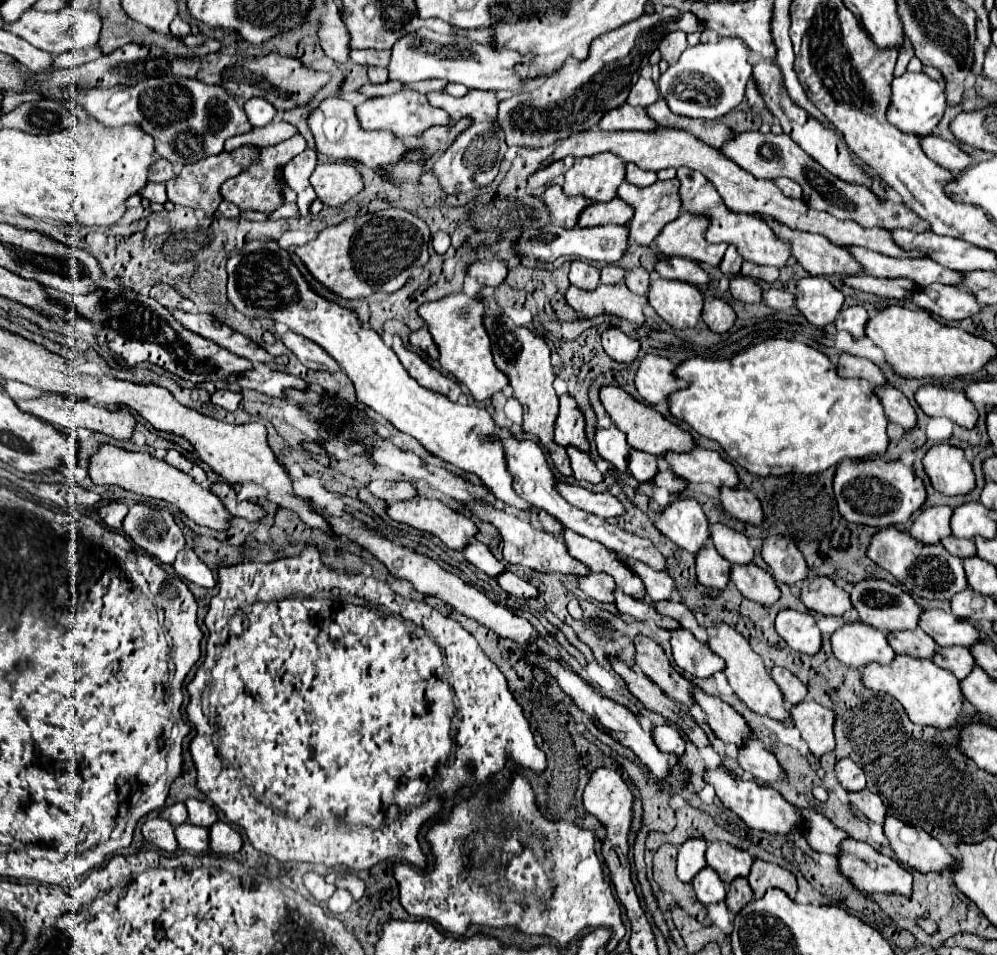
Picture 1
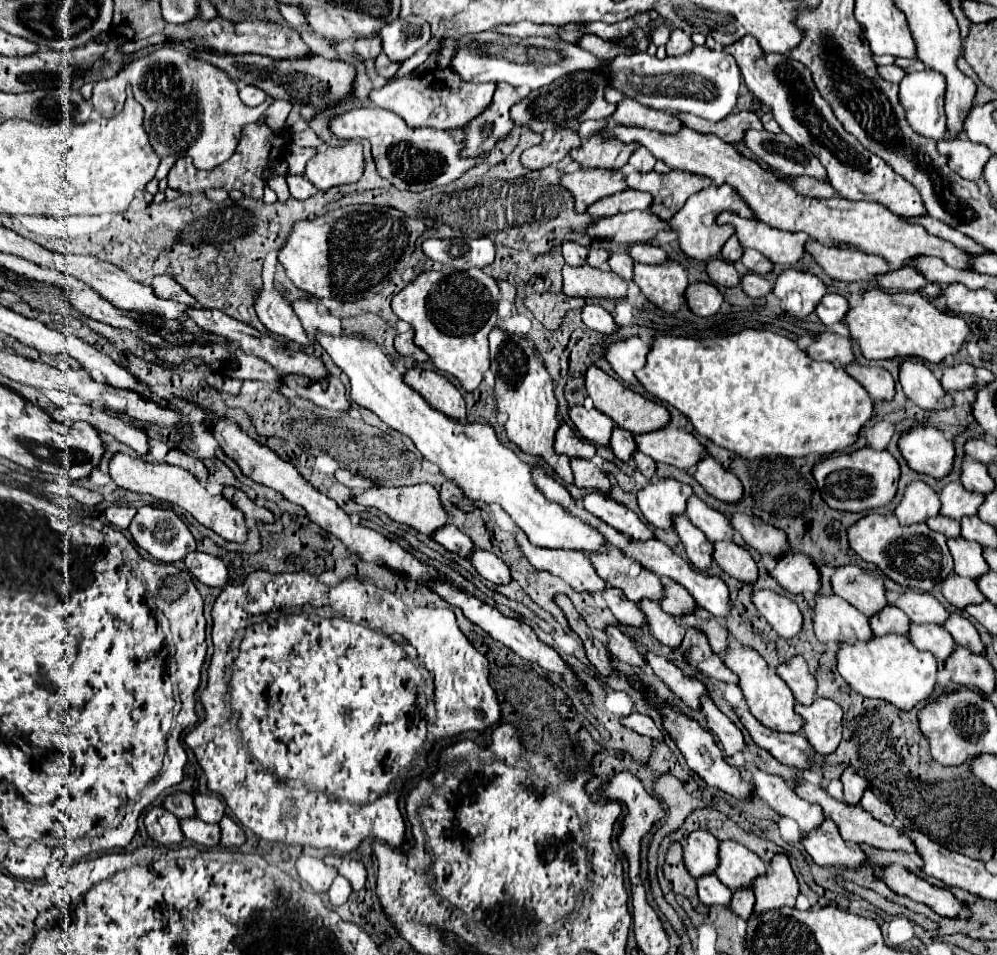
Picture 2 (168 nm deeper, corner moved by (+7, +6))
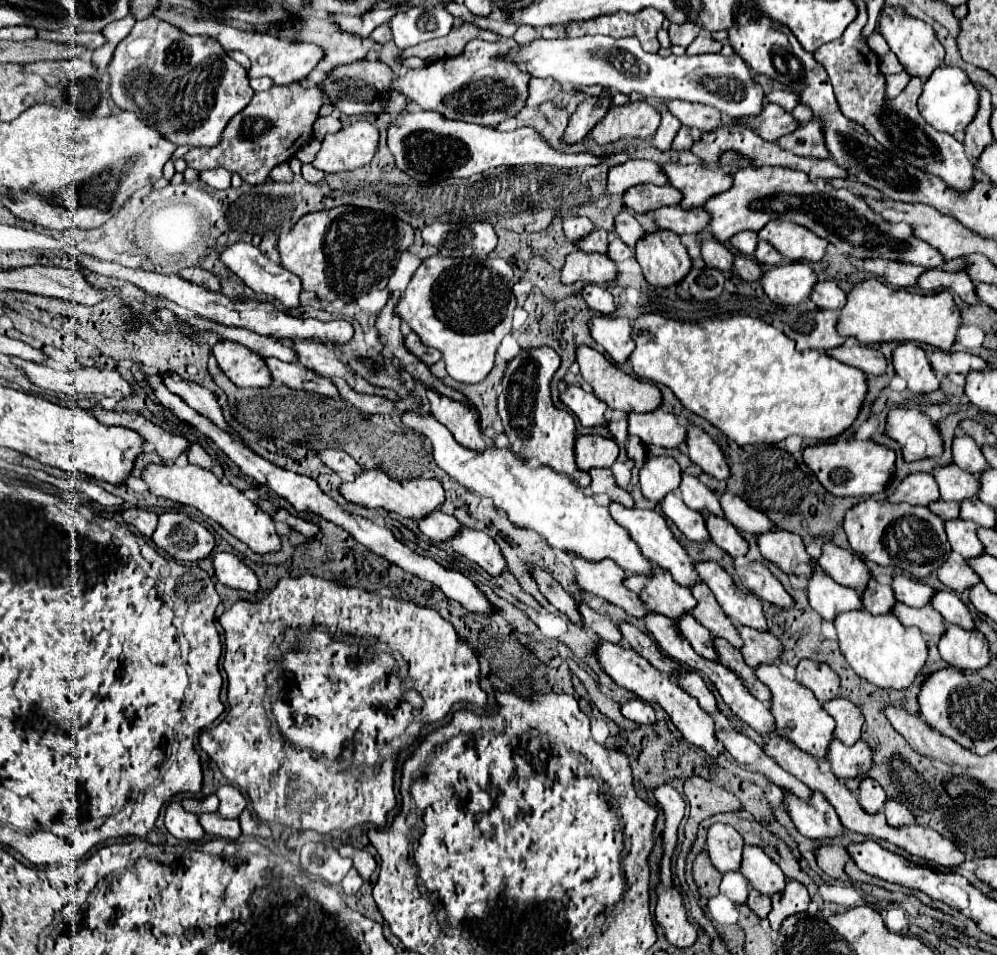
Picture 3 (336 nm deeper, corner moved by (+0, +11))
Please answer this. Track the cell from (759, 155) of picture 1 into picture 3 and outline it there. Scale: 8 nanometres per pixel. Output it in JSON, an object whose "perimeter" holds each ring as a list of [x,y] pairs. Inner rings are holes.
{"perimeter":[[[809,120],[795,132],[781,136],[777,140],[779,148],[789,150],[797,156],[807,156],[807,158],[829,158],[829,152],[821,140],[821,128],[817,128],[817,120]]]}

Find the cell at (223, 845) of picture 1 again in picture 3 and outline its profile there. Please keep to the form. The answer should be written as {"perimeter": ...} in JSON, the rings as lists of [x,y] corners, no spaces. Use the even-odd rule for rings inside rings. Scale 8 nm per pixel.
{"perimeter":[[[243,810],[243,812],[241,812],[239,824],[241,824],[243,836],[257,836],[257,834],[259,834],[259,822],[251,816],[249,810]]]}

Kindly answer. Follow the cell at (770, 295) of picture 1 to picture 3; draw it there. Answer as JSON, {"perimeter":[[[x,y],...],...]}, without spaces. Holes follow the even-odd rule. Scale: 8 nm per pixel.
{"perimeter":[[[737,256],[737,258],[735,258],[735,264],[733,264],[733,270],[735,270],[745,282],[759,282],[761,276],[763,276],[763,270],[759,268],[759,264],[753,262],[753,260],[747,258],[747,256]]]}

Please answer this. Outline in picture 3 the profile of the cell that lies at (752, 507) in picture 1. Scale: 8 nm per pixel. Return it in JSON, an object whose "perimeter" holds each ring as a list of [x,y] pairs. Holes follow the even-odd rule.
{"perimeter":[[[691,426],[687,432],[687,448],[689,448],[689,458],[695,462],[703,472],[717,480],[727,480],[729,478],[729,466],[725,460],[725,454],[721,448],[713,442],[709,434],[705,434],[701,428]]]}

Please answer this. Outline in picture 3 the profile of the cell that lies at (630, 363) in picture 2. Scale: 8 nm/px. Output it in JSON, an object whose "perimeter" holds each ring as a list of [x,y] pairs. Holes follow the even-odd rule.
{"perimeter":[[[595,316],[589,320],[589,328],[595,342],[599,342],[607,350],[617,366],[629,364],[629,358],[635,350],[635,340],[631,336],[633,328],[627,318]]]}

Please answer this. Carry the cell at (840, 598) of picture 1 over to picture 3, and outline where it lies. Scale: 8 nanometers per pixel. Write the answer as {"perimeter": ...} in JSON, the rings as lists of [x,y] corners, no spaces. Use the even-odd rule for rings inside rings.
{"perimeter":[[[773,528],[769,534],[763,534],[759,538],[759,550],[765,560],[779,566],[779,570],[785,574],[803,578],[813,576],[811,556],[807,554],[803,540],[793,532]]]}

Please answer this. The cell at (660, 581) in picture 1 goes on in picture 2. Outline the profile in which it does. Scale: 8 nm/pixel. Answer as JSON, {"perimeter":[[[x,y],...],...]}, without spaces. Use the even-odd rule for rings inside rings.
{"perimeter":[[[662,577],[664,589],[666,589],[666,597],[660,601],[660,607],[670,613],[672,617],[684,617],[686,613],[694,613],[696,609],[696,601],[694,597],[690,597],[690,593],[678,585],[676,581],[670,581],[668,577]]]}

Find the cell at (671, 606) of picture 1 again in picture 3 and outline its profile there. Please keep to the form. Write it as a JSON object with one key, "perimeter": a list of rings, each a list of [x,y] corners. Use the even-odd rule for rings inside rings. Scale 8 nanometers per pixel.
{"perimeter":[[[737,626],[739,636],[743,638],[743,646],[739,652],[747,666],[757,666],[759,662],[775,662],[781,654],[781,642],[773,638],[769,632],[759,632],[749,626]]]}

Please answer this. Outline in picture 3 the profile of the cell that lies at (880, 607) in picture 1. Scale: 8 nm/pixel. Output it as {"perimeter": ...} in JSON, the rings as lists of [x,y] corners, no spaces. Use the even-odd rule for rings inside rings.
{"perimeter":[[[825,544],[817,562],[837,584],[849,586],[857,590],[857,594],[863,594],[873,578],[867,564],[855,552],[835,548],[835,544]]]}

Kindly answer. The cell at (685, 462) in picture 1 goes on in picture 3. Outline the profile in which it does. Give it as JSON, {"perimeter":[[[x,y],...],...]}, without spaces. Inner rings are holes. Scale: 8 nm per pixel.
{"perimeter":[[[665,410],[649,414],[629,416],[629,434],[639,436],[645,444],[655,444],[663,448],[681,448],[687,440],[687,428],[675,414]]]}

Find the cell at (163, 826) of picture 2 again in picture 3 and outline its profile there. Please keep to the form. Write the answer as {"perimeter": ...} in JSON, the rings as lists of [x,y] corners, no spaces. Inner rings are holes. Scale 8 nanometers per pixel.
{"perimeter":[[[171,802],[165,810],[165,826],[177,840],[199,840],[205,836],[195,814],[185,812],[179,802]]]}

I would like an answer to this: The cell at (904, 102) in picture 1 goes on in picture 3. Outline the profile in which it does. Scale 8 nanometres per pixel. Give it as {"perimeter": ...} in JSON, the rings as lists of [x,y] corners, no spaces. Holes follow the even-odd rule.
{"perimeter":[[[939,66],[923,84],[923,92],[919,96],[919,112],[935,130],[945,134],[961,132],[969,126],[969,120],[973,120],[973,112],[977,112],[977,90],[963,70]]]}

